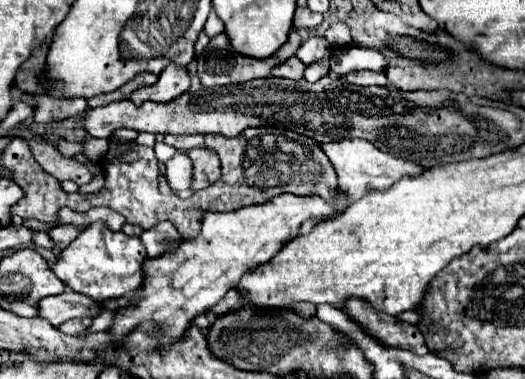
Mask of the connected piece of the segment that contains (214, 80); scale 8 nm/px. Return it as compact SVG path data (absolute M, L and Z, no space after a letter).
M293 29L289 33L287 43L273 55L267 59L251 59L251 57L241 57L239 53L233 53L233 49L229 49L229 41L225 41L225 35L217 35L209 41L209 45L205 47L205 53L199 57L199 65L197 65L197 75L201 79L203 87L223 87L223 85L237 85L237 83L245 83L249 79L259 79L259 77L269 77L271 69L285 63L289 57L293 57L297 53L301 45L301 37L299 33Z

